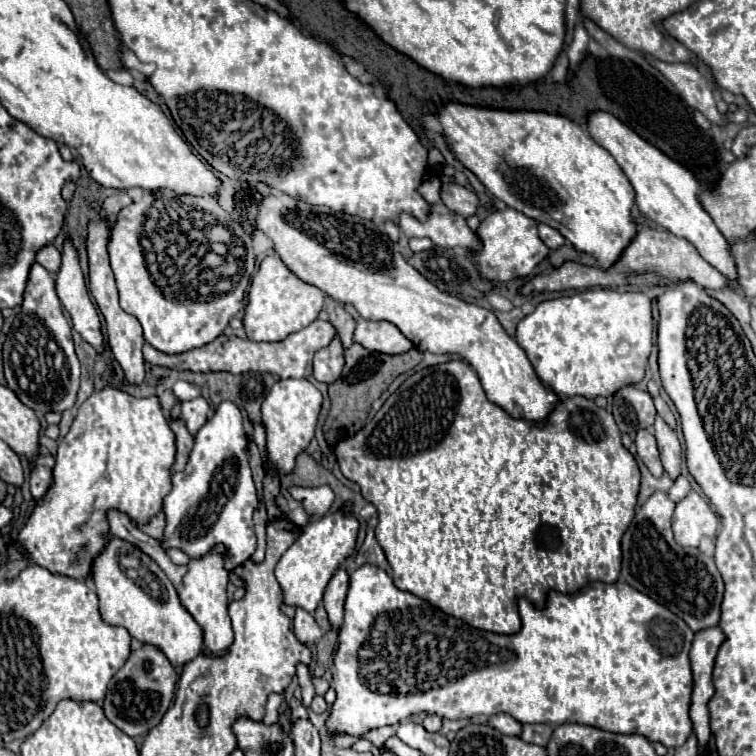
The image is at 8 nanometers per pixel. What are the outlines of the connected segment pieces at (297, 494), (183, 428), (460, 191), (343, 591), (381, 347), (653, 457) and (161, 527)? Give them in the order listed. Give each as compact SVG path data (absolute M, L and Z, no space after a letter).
M291 487L291 495L293 495L293 499L301 501L303 509L309 513L311 519L325 515L333 503L333 497L335 497L331 487L315 487L315 489Z
M181 417L169 419L169 427L173 429L175 441L177 441L177 455L175 455L175 463L171 467L171 473L177 473L187 463L187 455L189 455L189 451L193 447L193 435L189 433L189 429L187 429L187 425L185 425L185 421Z
M447 183L447 185L441 185L441 201L455 213L463 215L463 217L469 217L477 211L477 205L479 205L479 199L473 191L457 185L457 183Z
M341 567L331 577L331 581L325 589L325 597L323 597L323 605L329 615L329 623L335 629L339 629L341 621L343 621L343 603L345 603L347 591L349 591L349 573Z
M361 319L355 329L355 341L369 351L385 355L399 355L413 347L413 343L389 321Z
M639 429L637 437L635 437L635 447L637 447L639 459L647 465L651 475L661 477L663 475L663 467L661 467L661 461L659 461L659 451L657 451L655 437L647 429Z
M157 513L153 519L151 519L151 523L147 523L147 525L141 525L139 527L143 533L147 533L149 537L153 537L153 539L157 539L157 541L161 541L161 537L163 537L163 531L165 531L165 513Z

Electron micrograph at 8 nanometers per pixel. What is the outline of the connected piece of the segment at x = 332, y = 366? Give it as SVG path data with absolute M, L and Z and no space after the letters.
M333 339L329 347L321 349L315 353L315 359L313 359L313 367L315 367L315 379L321 381L321 383L333 383L341 369L343 369L343 347L341 347L341 341L339 339Z

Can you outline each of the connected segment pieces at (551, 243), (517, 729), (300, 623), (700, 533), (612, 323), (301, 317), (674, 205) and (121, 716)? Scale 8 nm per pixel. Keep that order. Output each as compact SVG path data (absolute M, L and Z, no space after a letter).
M539 223L539 237L541 237L541 241L543 241L551 251L557 249L557 247L561 247L561 245L565 243L563 235L561 235L557 229L553 229L553 227L545 225L545 223Z
M497 713L497 715L489 717L487 723L505 735L519 735L521 733L521 723L513 717L509 717L509 713Z
M297 609L295 619L293 619L293 633L305 645L315 645L323 635L323 631L317 627L313 615L307 613L305 609Z
M691 491L675 507L673 533L675 541L683 547L699 547L701 539L711 539L717 535L719 525L721 521L711 511L707 499L695 491Z
M587 289L575 295L543 301L517 325L517 343L527 353L539 379L557 395L583 395L587 399L595 399L597 395L609 397L625 385L637 385L645 377L653 345L651 297L641 291L619 293L615 289Z
M277 255L265 257L257 275L251 281L249 303L245 307L245 333L251 341L281 341L289 333L295 333L313 323L323 307L325 293L313 285L299 281Z
M605 111L589 113L587 131L601 147L605 147L613 155L617 165L627 175L627 179L635 191L637 209L645 217L649 217L653 223L657 223L659 227L671 231L677 237L691 241L697 247L697 251L701 253L701 257L707 263L711 263L713 267L717 267L723 275L727 275L727 279L735 287L737 271L735 271L735 261L731 255L731 243L719 233L719 229L715 227L709 213L701 207L701 203L697 199L699 181L693 177L693 173L689 173L689 169L685 169L683 165L679 165L677 161L673 161L671 157L661 153L661 149L657 149L655 145L649 145L649 141L645 141L643 137L633 133L633 129L623 125L611 113L605 113Z
M143 645L141 649L133 651L127 663L117 671L117 675L109 681L103 711L113 725L117 725L129 737L147 735L155 725L161 723L161 717L167 713L173 695L175 695L175 669L169 659L155 647Z

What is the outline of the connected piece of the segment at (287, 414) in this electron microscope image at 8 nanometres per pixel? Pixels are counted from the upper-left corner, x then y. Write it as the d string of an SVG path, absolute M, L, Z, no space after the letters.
M281 379L277 381L261 405L261 417L267 431L267 463L281 475L289 475L295 467L295 457L307 449L315 435L321 411L321 393L307 379Z

